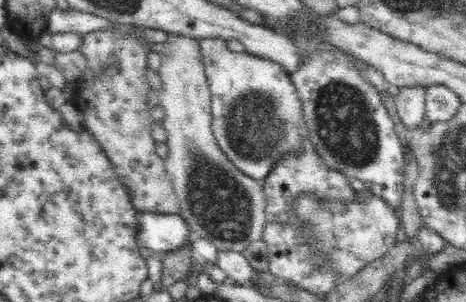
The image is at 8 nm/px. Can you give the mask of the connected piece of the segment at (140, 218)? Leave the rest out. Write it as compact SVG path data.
M155 211L135 213L134 244L146 253L164 253L180 247L193 234L177 214L162 214Z

